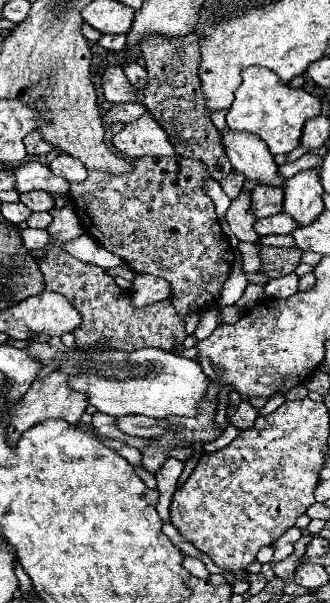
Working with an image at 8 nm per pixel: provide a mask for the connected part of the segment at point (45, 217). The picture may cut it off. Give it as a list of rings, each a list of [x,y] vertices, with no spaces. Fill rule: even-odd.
[[[35,212],[27,220],[29,228],[41,228],[41,230],[45,230],[49,224],[51,224],[51,214],[49,212]]]

